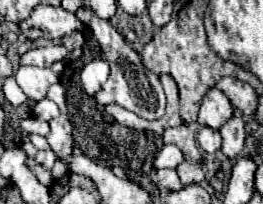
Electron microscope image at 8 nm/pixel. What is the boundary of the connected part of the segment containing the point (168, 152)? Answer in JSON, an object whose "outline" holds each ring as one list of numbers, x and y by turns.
{"outline":[[164,146,160,152,158,152,158,156,156,156,156,160,154,160,154,168,156,170,160,170,160,168,176,168,176,166,180,166,184,162,184,156,182,156,182,152,180,152,180,148,178,146]]}

